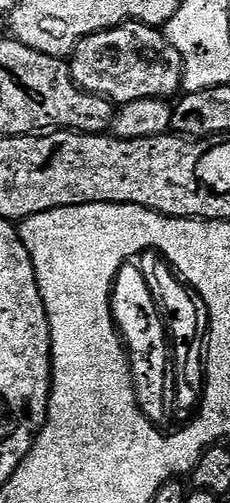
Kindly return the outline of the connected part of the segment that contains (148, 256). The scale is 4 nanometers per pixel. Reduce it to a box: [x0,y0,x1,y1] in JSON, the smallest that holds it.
[108,246,165,382]

